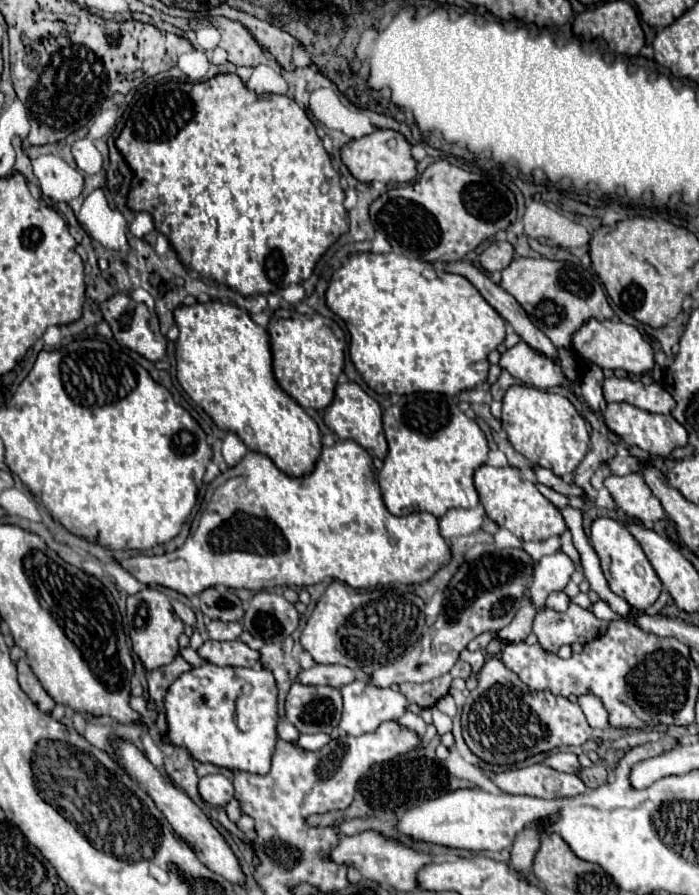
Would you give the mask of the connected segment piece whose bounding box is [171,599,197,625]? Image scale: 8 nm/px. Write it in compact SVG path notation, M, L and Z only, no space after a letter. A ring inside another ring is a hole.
M171 601L173 603L173 609L175 609L175 613L177 613L177 617L183 621L183 623L187 623L187 625L195 625L195 613L187 607L187 605L183 605L181 601Z

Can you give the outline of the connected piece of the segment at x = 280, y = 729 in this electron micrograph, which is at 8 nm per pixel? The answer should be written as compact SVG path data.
M279 719L279 723L277 723L277 735L279 735L281 739L285 739L285 741L297 741L299 731L297 731L293 725L289 725L289 721Z

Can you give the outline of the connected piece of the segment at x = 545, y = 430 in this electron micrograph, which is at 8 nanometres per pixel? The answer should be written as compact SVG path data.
M527 385L509 387L503 397L501 425L507 431L509 441L517 453L525 455L535 465L551 469L561 479L573 475L589 447L589 433L585 421L577 413L573 403L561 395L547 393L543 389Z

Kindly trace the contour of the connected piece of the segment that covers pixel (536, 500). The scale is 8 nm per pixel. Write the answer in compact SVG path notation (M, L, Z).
M481 465L475 471L475 489L479 493L487 517L499 527L509 529L515 537L523 541L543 541L547 537L561 535L567 529L559 509L539 493L537 485L529 481L521 473L521 469Z

